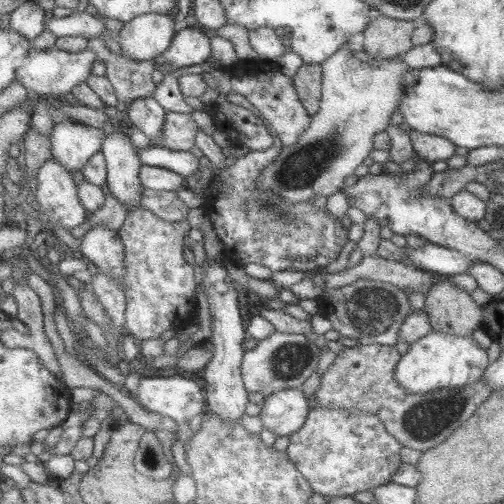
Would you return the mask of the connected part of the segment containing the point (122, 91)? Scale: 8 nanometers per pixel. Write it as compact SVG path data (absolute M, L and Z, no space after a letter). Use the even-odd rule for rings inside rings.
M105 37L92 38L88 48L105 61L106 76L114 83L116 93L125 106L133 99L151 97L156 92L158 84L153 76L156 69L155 58L137 61L115 54L108 47Z

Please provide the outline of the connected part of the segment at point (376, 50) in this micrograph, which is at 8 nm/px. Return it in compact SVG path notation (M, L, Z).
M381 14L364 30L363 48L371 57L383 60L405 54L413 48L412 36L420 22L389 18Z

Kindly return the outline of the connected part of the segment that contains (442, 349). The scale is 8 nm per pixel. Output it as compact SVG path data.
M437 333L421 338L413 343L407 354L402 356L396 372L399 384L411 394L429 394L443 389L457 389L470 386L484 377L488 370L489 354L482 350L472 336Z

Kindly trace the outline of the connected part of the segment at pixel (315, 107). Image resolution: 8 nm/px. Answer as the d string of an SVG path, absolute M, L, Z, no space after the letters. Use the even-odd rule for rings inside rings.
M305 60L294 75L294 85L302 103L313 116L320 111L324 72L322 64L307 63Z

